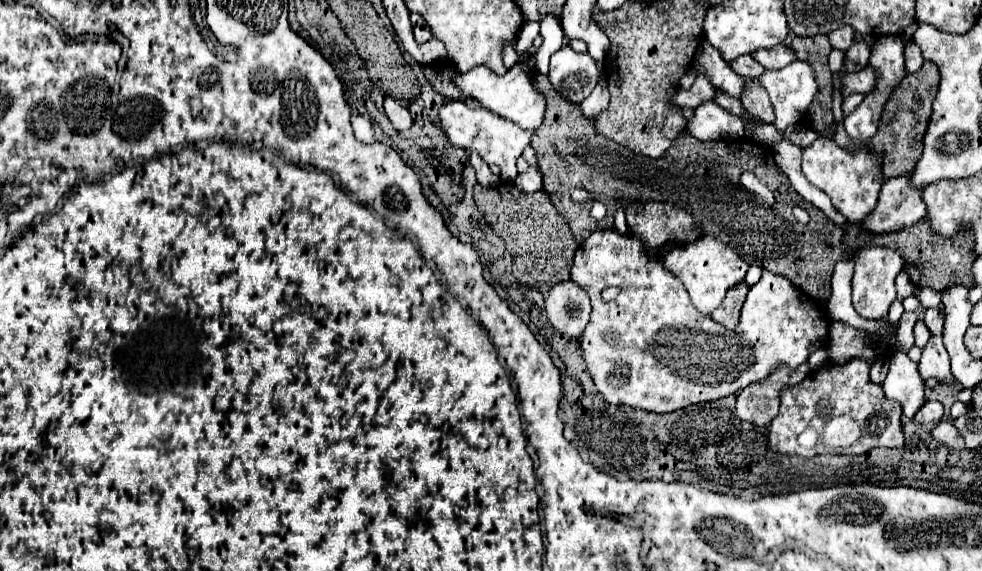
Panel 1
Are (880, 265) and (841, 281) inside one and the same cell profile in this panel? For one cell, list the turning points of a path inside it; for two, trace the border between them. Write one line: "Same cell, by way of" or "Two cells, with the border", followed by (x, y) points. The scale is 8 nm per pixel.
Two cells, with the border (853, 259), (853, 308), (855, 308), (857, 314), (859, 314), (859, 316), (862, 316), (863, 318), (877, 321), (886, 320)

